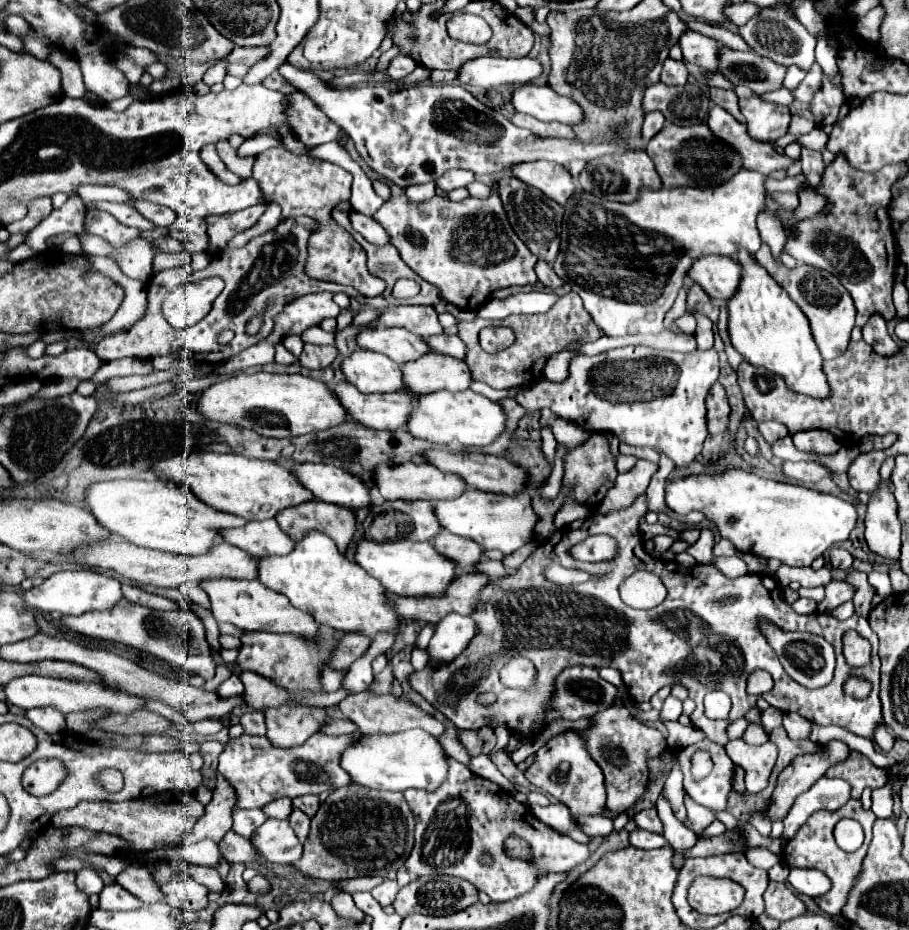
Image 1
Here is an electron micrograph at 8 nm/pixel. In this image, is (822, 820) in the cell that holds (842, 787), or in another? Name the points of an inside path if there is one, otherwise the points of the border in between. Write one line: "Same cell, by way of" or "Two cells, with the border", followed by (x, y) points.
Two cells, with the border (788, 841), (798, 834), (801, 826), (812, 813), (822, 809), (835, 811), (842, 805), (845, 805), (851, 798)

